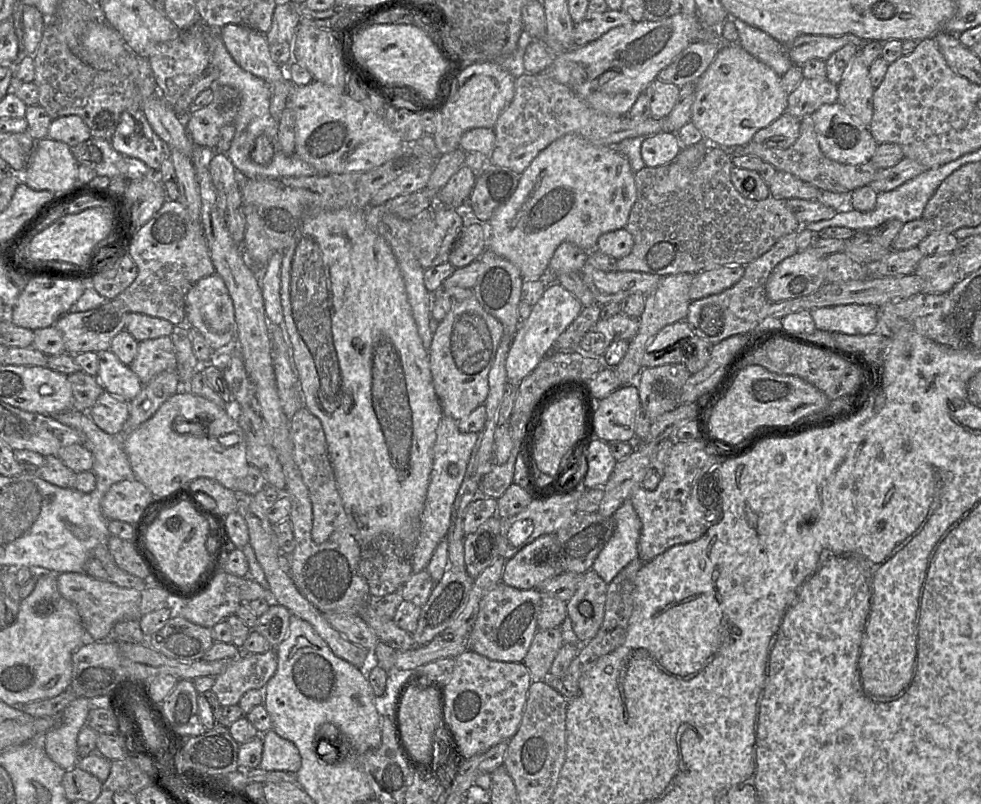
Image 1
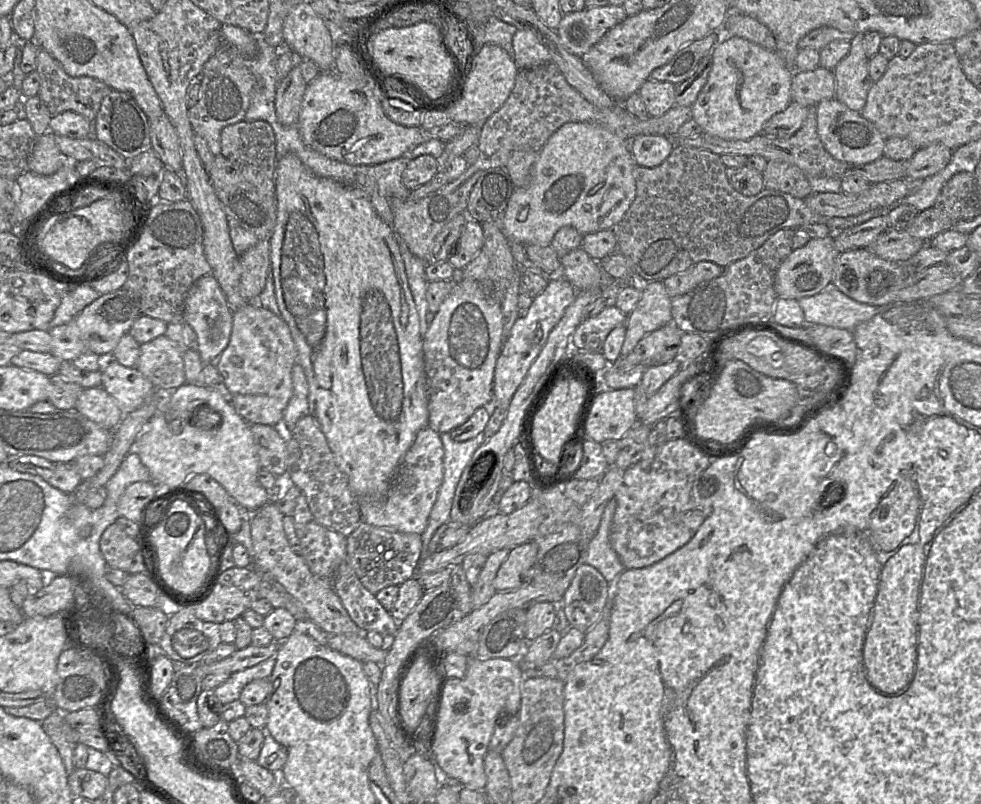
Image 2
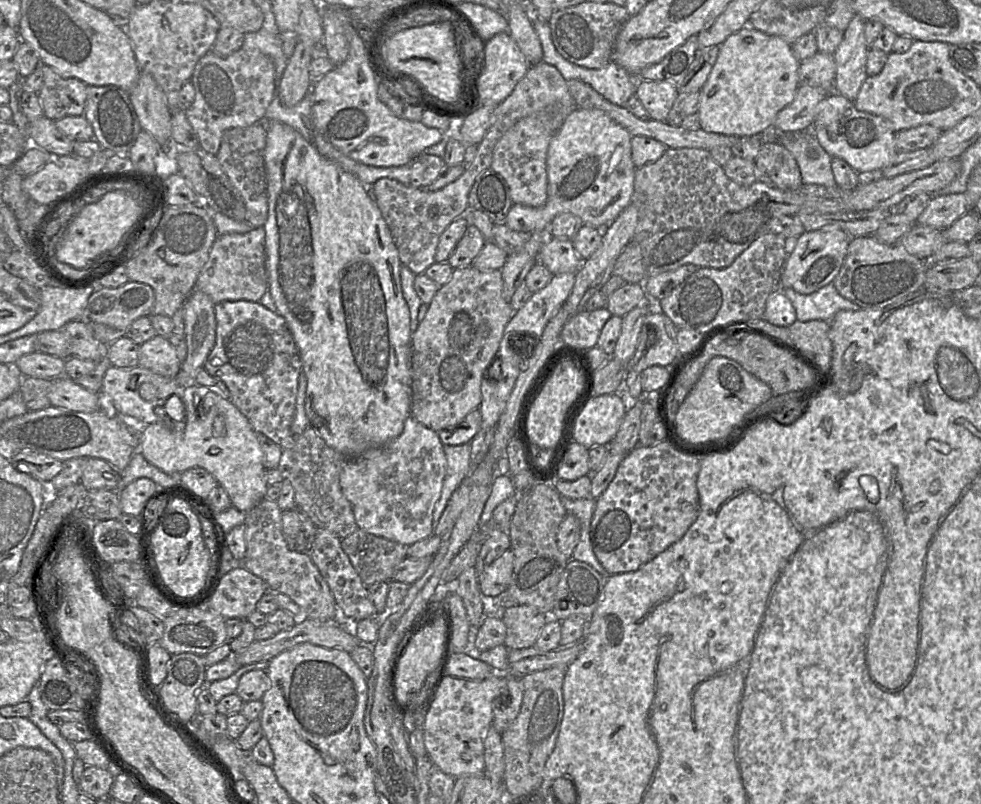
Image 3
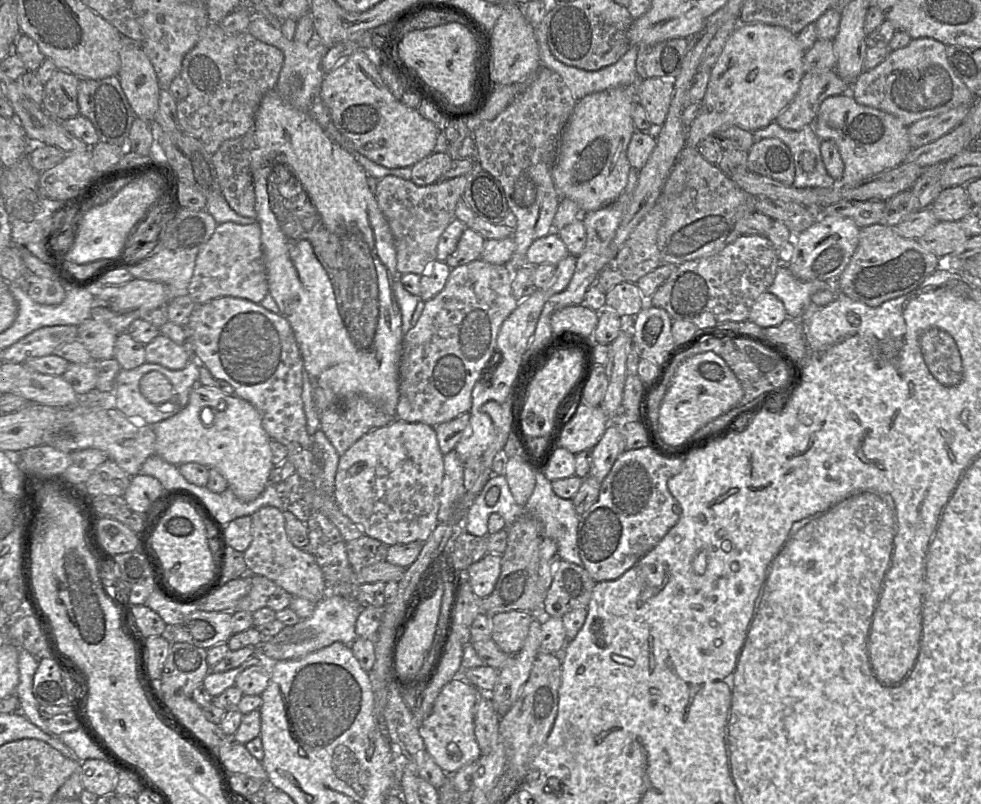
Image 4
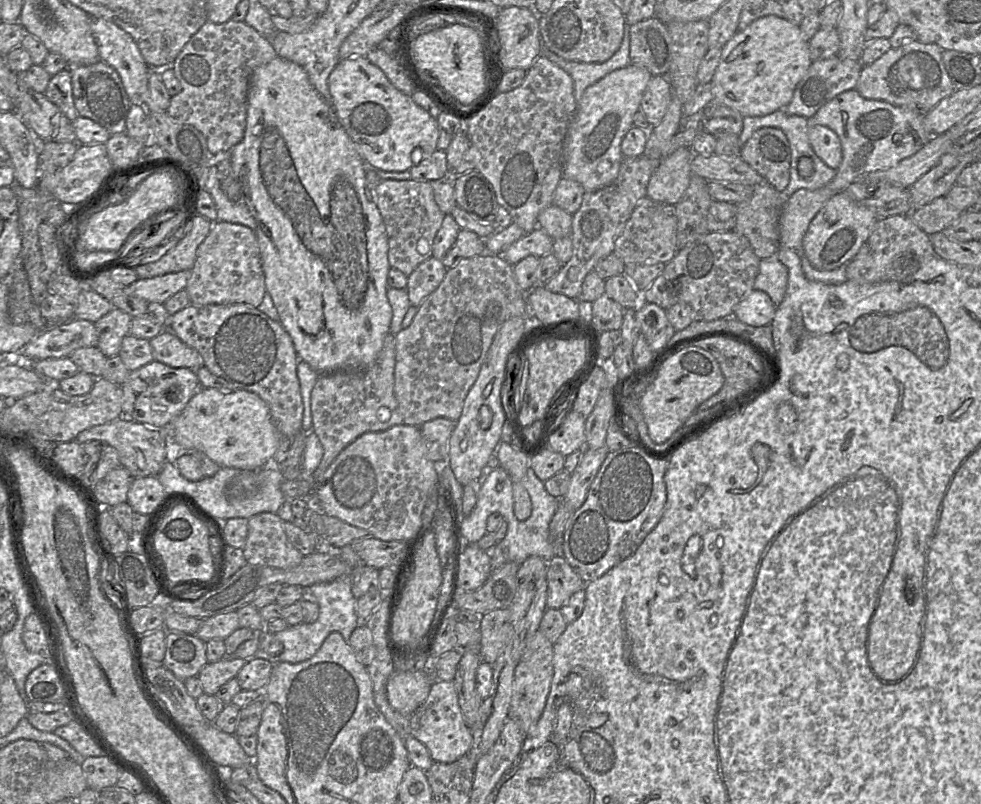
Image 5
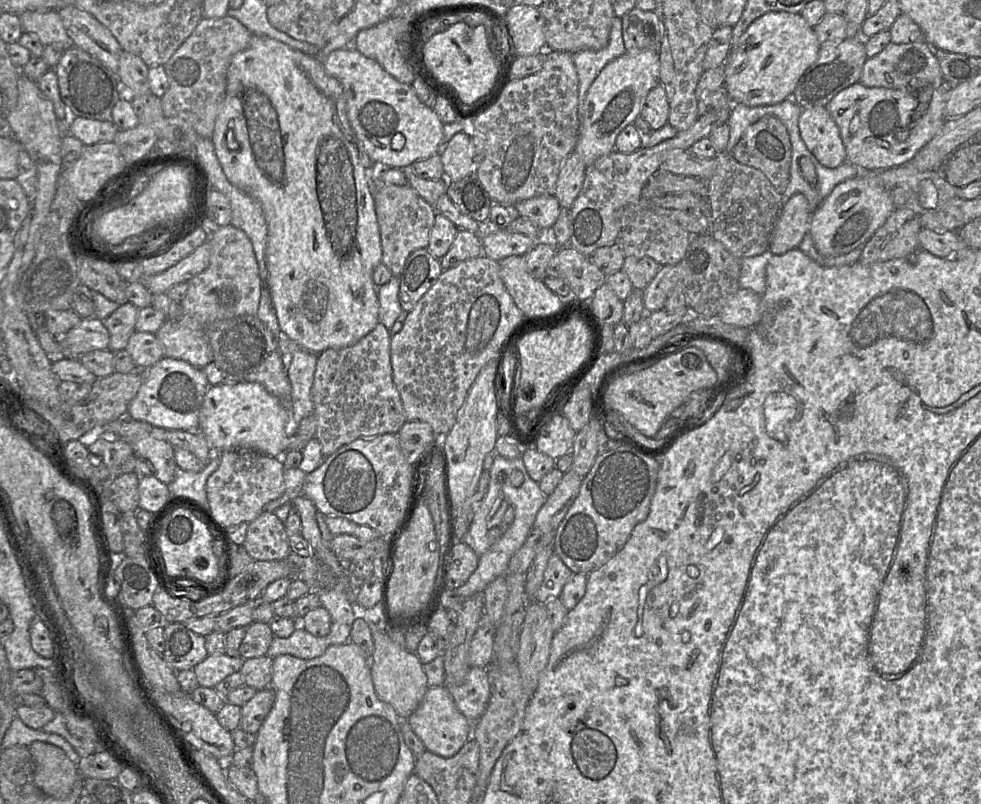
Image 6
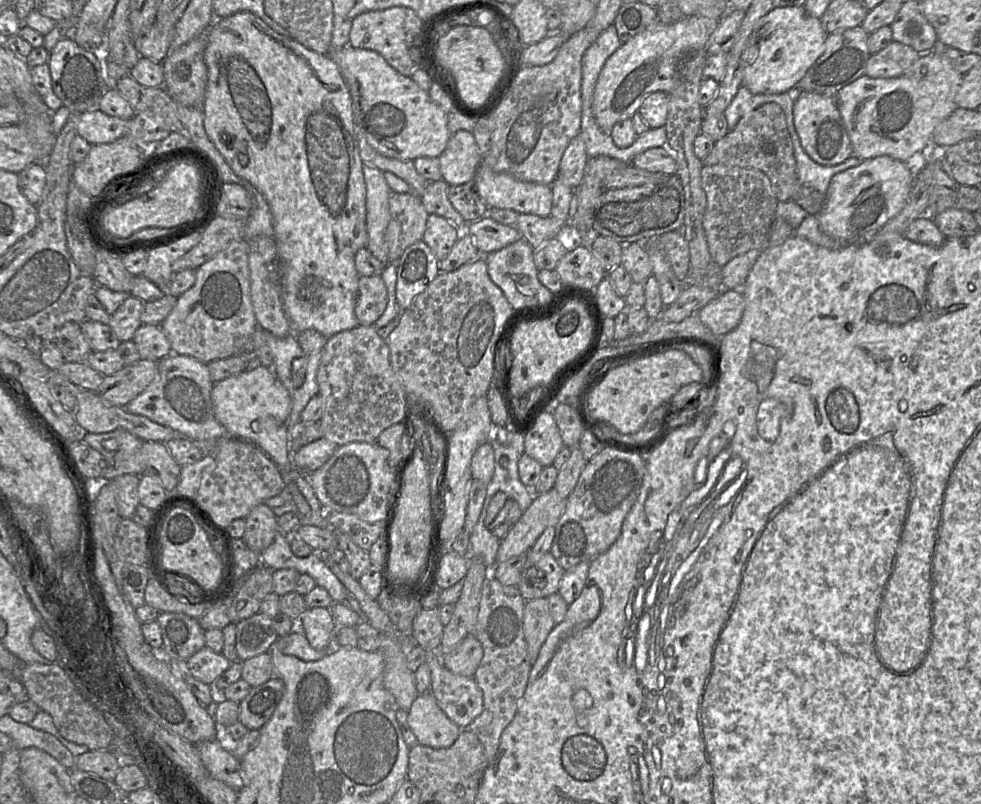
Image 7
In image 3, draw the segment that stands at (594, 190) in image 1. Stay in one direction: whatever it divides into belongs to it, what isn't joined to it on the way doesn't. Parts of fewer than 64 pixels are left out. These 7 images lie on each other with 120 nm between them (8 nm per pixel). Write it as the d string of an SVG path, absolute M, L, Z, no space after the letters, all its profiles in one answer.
M576 108L553 135L547 150L547 200L540 207L512 204L505 224L514 231L546 233L552 220L560 213L578 216L583 224L604 229L609 226L630 203L634 193L636 167L631 159L631 134L598 109Z

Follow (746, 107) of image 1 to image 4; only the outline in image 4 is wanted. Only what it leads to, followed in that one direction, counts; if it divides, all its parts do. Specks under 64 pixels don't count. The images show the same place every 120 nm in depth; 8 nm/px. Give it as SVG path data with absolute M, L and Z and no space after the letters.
M762 23L739 24L711 68L706 92L701 101L701 110L686 129L685 146L697 148L698 143L707 136L731 126L753 132L774 122L799 90L805 74L804 54L805 51L797 42L797 35L781 26Z

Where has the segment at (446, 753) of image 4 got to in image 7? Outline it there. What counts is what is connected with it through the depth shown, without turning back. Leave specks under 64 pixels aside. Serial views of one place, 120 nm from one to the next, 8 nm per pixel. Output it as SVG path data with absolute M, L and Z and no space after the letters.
M431 692L418 695L413 701L407 723L419 744L435 749L450 747L462 729L439 708Z

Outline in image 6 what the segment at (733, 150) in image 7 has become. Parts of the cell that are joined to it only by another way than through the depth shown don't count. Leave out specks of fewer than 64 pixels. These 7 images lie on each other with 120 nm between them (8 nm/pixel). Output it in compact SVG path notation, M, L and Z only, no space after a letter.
M765 115L749 125L730 154L737 162L760 170L778 193L784 193L790 179L792 150L787 129L778 118Z

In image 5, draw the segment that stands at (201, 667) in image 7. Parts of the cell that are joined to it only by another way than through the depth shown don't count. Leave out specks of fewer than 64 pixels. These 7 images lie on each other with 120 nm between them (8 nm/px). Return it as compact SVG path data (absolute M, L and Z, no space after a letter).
M224 657L214 663L208 662L197 676L204 693L215 695L220 686L237 676L248 660Z

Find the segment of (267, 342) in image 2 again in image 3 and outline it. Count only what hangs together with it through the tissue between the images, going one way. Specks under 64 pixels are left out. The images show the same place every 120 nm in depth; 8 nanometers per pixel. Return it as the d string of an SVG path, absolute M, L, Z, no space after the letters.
M222 301L214 306L215 344L204 367L228 388L230 401L248 419L256 433L262 433L282 450L295 445L291 424L302 363L285 319L260 302Z

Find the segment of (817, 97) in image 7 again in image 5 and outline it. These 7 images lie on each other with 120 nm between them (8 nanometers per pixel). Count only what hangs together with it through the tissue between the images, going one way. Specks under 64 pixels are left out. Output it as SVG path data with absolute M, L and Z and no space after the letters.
M815 124L809 127L808 137L819 158L837 170L842 162L842 146L838 135L826 126Z

